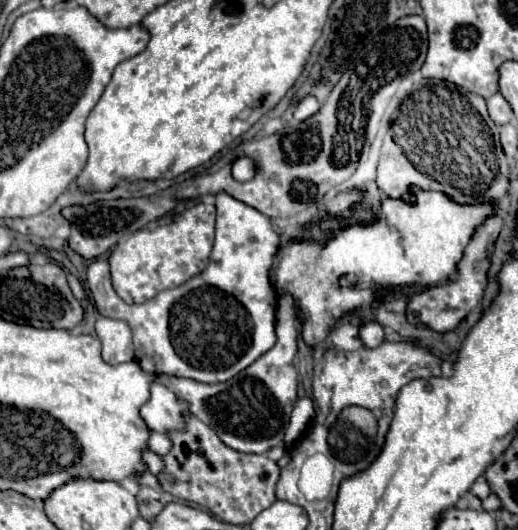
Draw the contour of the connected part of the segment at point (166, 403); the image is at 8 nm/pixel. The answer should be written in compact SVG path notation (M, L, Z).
M154 382L150 388L150 400L140 408L140 416L154 432L182 430L188 418L186 402L178 400L166 386Z

